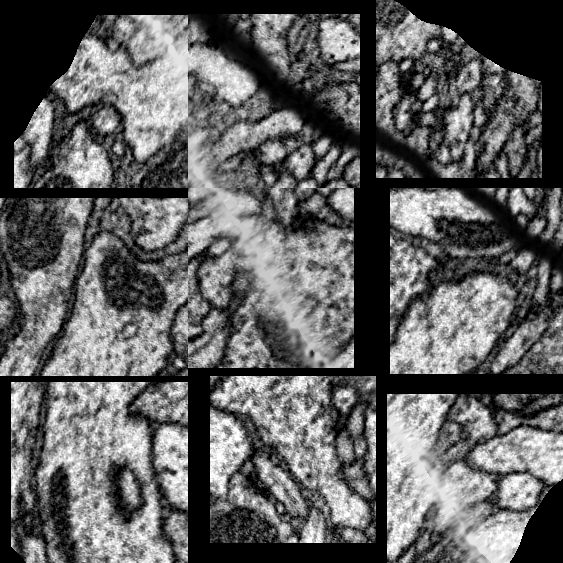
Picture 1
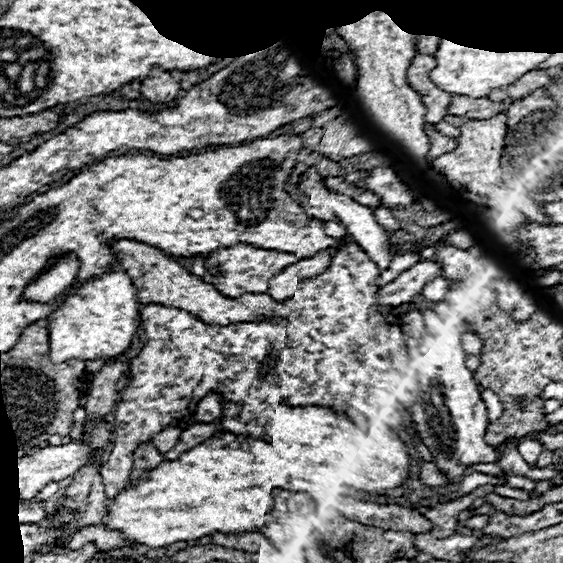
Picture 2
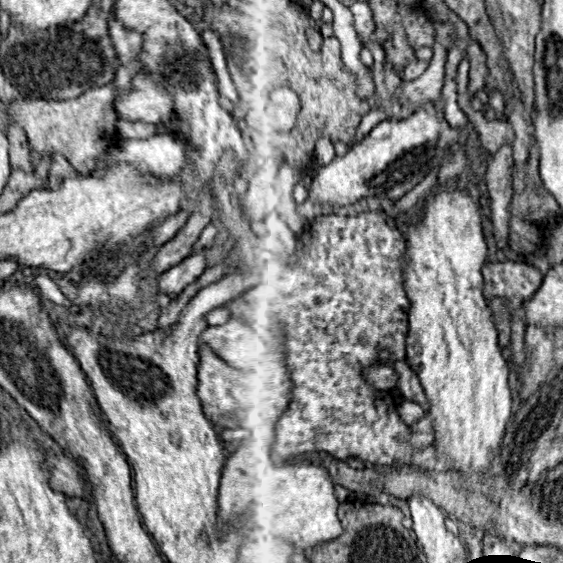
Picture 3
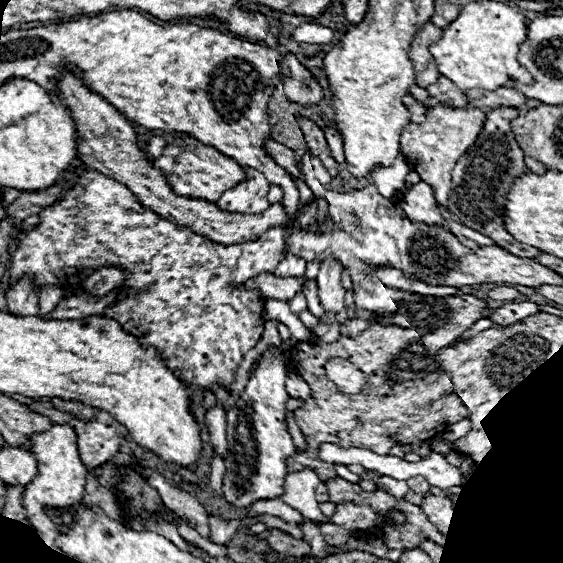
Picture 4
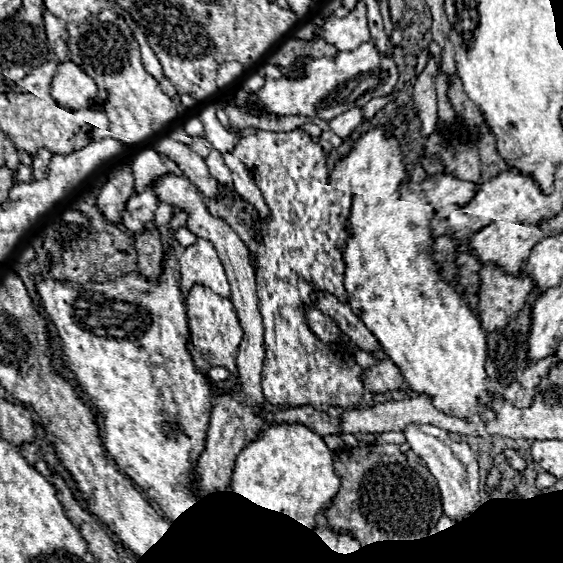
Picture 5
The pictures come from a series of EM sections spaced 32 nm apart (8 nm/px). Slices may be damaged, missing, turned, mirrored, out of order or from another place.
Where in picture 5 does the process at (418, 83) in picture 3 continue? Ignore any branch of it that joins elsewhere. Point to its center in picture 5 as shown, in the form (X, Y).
(352, 31)

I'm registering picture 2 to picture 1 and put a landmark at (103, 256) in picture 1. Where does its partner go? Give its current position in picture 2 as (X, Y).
(265, 156)

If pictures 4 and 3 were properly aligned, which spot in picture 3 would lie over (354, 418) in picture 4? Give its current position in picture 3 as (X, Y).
(317, 81)

